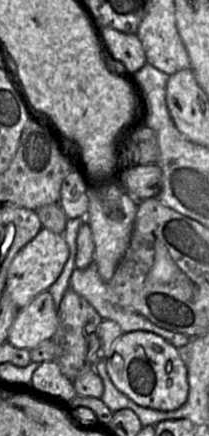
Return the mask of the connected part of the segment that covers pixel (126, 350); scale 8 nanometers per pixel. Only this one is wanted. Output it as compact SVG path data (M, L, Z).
M122 333L109 350L106 370L113 385L141 407L173 411L188 398L187 367L179 349L154 333Z

